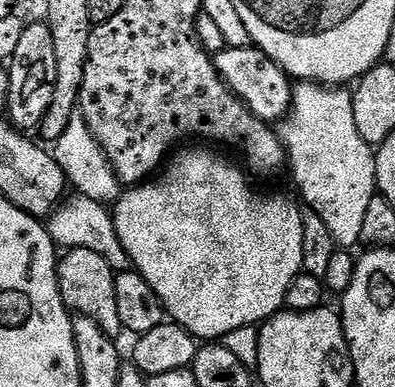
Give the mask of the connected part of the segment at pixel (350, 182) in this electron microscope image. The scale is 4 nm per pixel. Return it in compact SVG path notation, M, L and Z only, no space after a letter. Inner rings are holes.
M299 81L293 87L291 108L276 128L284 146L289 169L292 168L294 180L303 196L303 203L320 216L339 249L353 249L361 243L367 205L378 192L376 152L362 139L358 124L355 123L352 95L353 93L345 87L329 87L318 82Z

